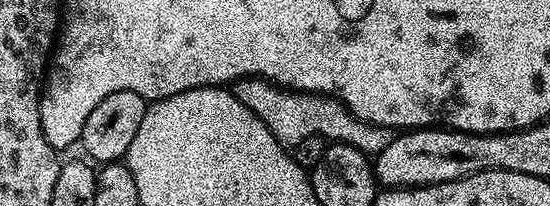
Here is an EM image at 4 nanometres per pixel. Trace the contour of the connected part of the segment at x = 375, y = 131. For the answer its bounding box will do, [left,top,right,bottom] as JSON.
[233,79,393,157]

